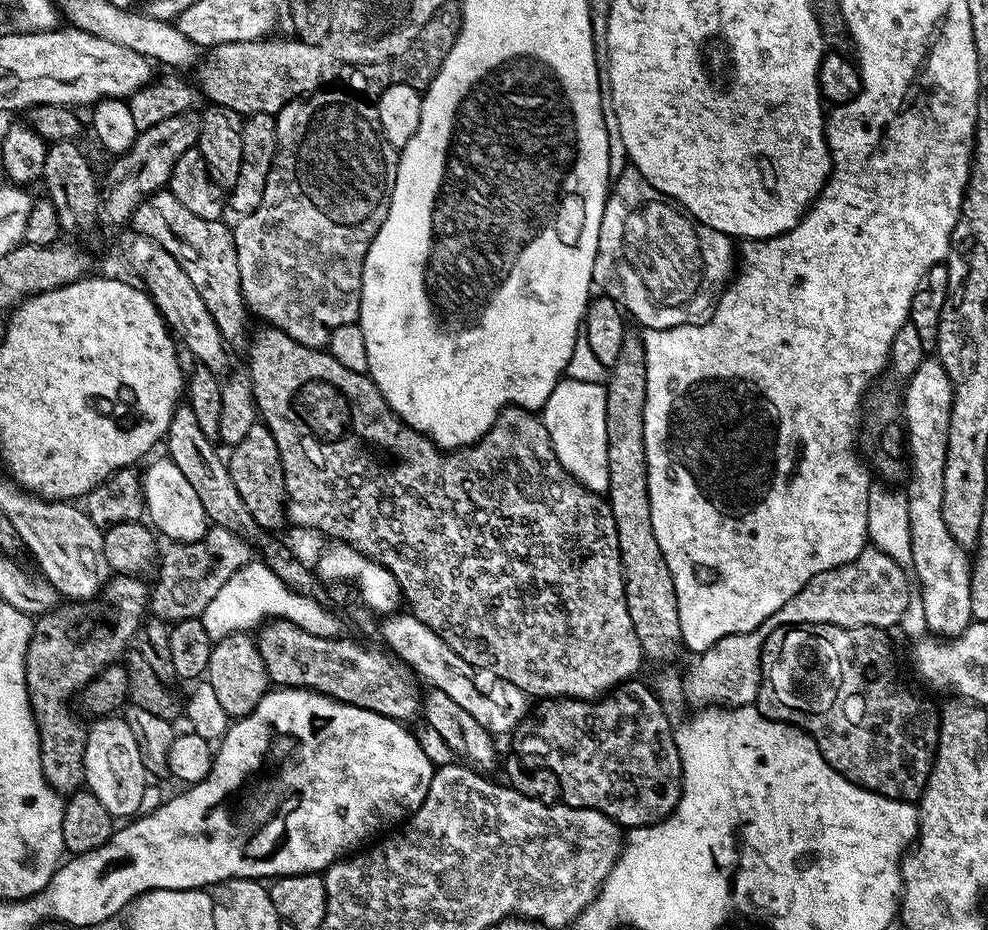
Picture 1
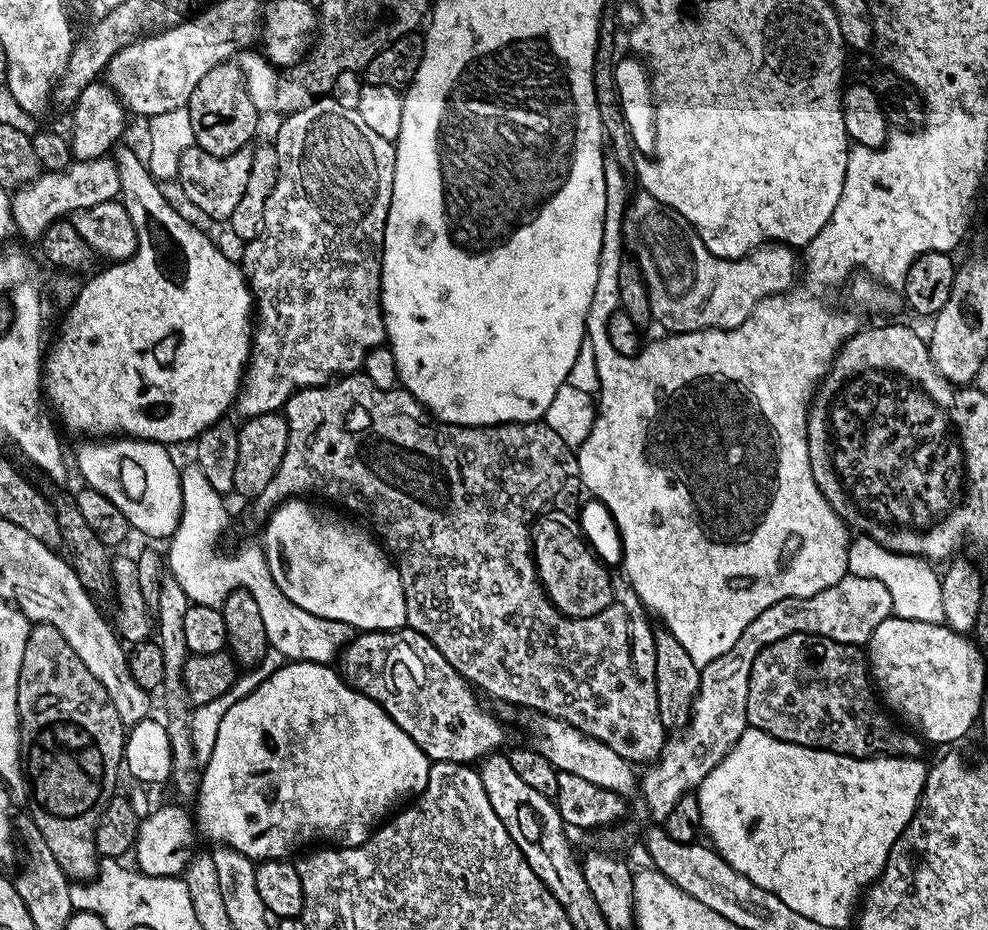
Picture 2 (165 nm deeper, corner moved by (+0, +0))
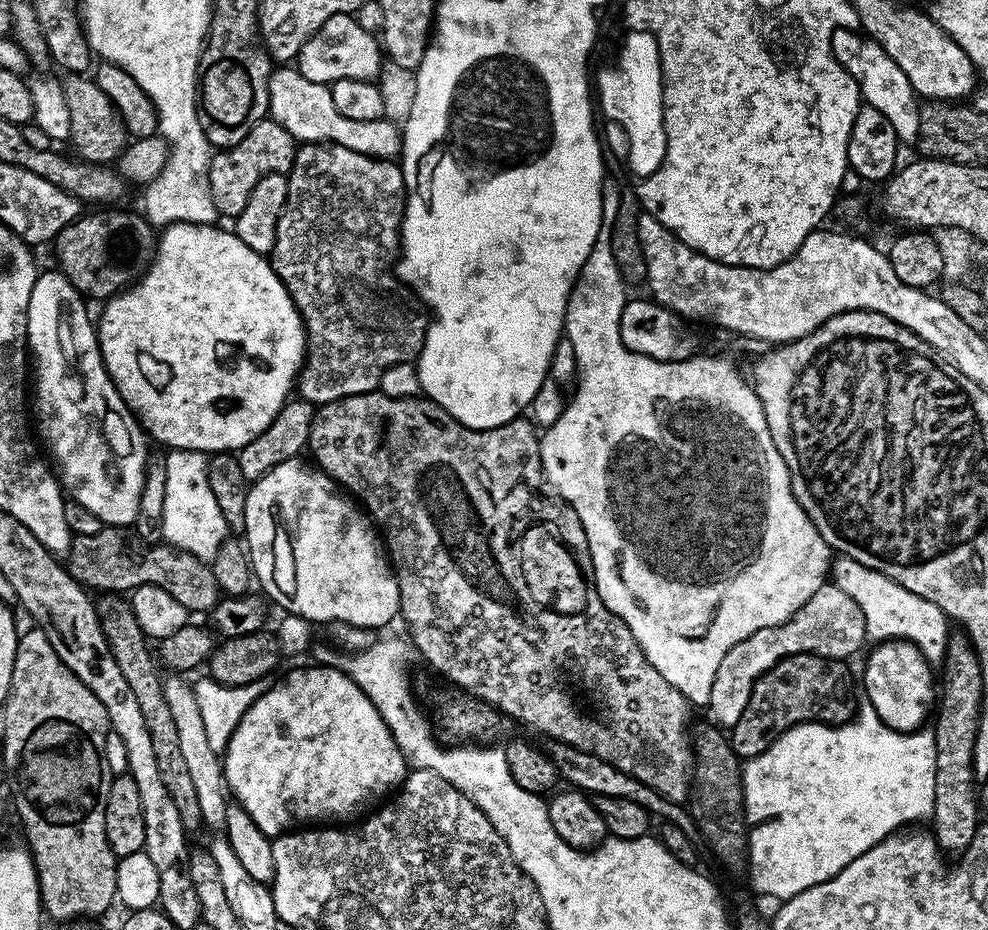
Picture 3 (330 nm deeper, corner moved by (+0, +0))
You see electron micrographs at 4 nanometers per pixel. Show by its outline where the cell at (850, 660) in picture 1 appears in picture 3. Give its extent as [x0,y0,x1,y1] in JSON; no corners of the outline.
[730,652,853,758]

